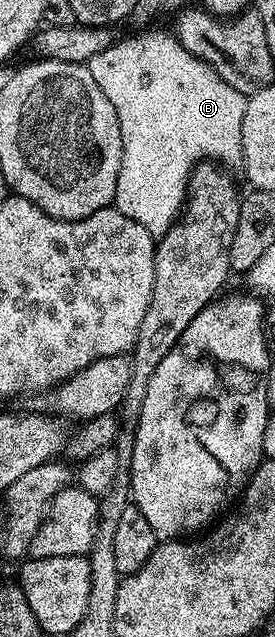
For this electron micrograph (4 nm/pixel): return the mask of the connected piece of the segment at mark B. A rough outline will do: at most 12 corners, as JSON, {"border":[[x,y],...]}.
{"border":[[174,34],[86,66],[117,113],[113,205],[151,235],[195,164],[242,164],[247,96]]}

